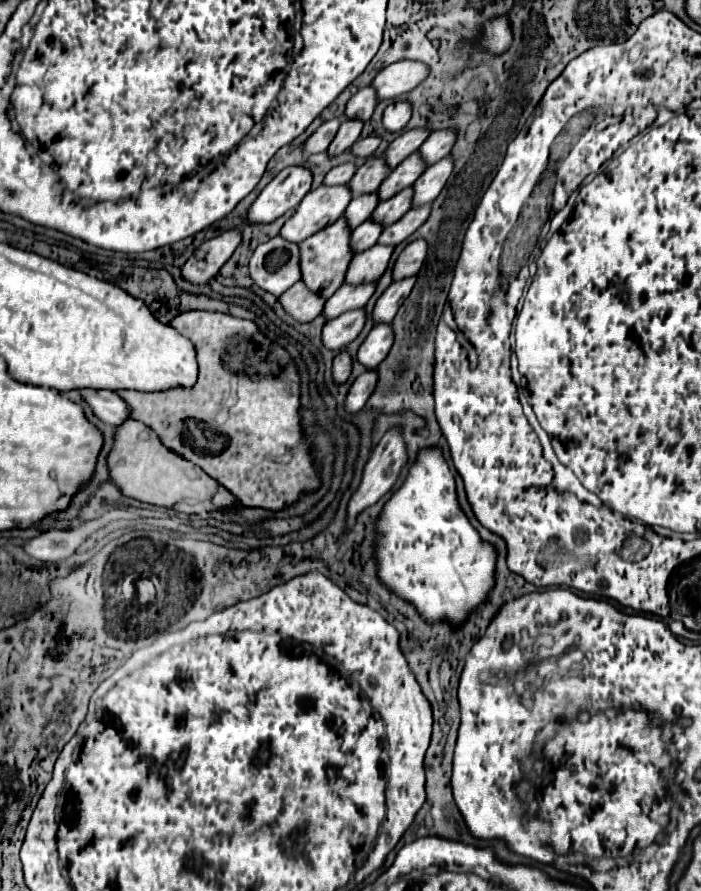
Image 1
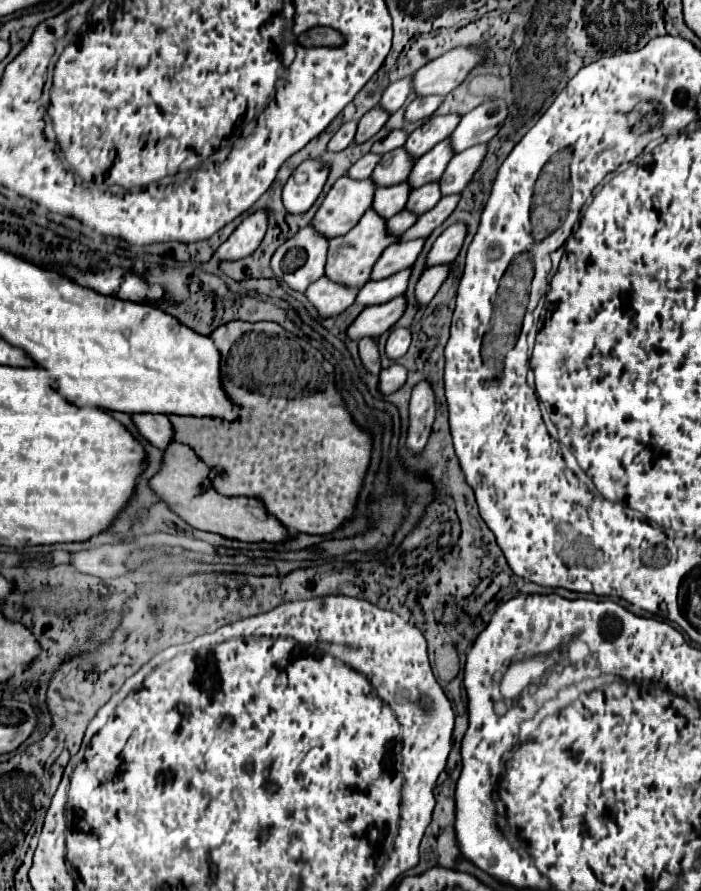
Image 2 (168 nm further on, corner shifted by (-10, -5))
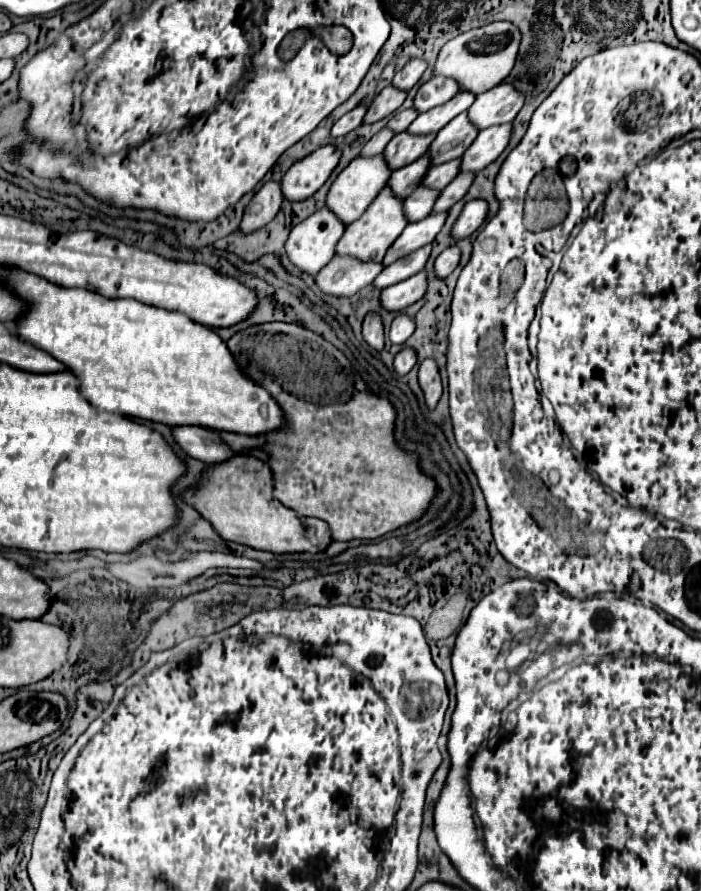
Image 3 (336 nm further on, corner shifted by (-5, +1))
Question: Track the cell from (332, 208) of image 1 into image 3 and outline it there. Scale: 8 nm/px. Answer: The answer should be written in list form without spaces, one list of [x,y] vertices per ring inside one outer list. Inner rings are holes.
[[[377,155],[377,157],[355,157],[333,181],[329,193],[327,193],[327,209],[331,209],[339,219],[341,223],[351,223],[355,219],[359,219],[367,205],[375,199],[375,195],[385,187],[385,181],[389,179],[391,171],[389,167],[385,165],[385,159],[383,155]]]

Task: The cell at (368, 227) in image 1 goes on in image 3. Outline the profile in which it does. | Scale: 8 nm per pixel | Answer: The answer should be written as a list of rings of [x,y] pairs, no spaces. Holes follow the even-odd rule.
[[[419,187],[407,199],[403,199],[403,213],[405,213],[407,221],[415,223],[415,221],[421,221],[423,217],[427,217],[431,213],[431,207],[433,207],[437,195],[439,195],[437,191]]]

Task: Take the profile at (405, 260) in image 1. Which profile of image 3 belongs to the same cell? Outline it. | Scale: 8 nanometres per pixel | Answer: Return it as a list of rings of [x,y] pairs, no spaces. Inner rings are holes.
[[[477,199],[477,201],[469,201],[465,203],[461,215],[457,217],[453,229],[451,229],[451,237],[453,239],[465,239],[469,237],[473,231],[477,231],[481,227],[481,223],[485,221],[487,215],[487,205],[485,201]]]

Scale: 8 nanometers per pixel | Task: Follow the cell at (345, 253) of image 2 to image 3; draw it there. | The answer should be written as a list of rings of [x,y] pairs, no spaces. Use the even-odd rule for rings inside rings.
[[[383,189],[375,197],[375,201],[367,207],[367,211],[357,221],[347,225],[343,237],[339,239],[339,243],[335,247],[335,255],[349,255],[349,257],[355,257],[359,261],[375,261],[375,263],[379,263],[383,259],[387,247],[391,247],[391,243],[401,235],[401,231],[405,227],[407,227],[407,219],[403,215],[401,201],[395,199],[391,189]]]

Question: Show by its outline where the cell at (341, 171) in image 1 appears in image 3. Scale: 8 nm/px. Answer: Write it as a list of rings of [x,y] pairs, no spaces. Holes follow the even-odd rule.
[[[381,129],[379,133],[375,133],[375,135],[365,143],[365,147],[361,149],[361,155],[365,155],[365,157],[381,155],[381,153],[383,153],[383,149],[385,149],[385,145],[391,141],[391,137],[393,137],[393,133],[391,133],[391,131]]]

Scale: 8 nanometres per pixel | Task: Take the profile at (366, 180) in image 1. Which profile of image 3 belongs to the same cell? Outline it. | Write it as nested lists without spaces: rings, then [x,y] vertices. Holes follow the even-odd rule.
[[[409,133],[395,135],[383,151],[383,157],[385,157],[389,169],[395,171],[403,165],[413,163],[421,155],[425,155],[425,151],[433,139],[435,139],[435,135],[409,135]]]

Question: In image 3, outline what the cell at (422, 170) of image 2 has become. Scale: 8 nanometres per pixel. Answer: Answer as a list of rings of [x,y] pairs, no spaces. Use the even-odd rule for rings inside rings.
[[[465,113],[457,115],[437,133],[433,143],[429,145],[427,155],[431,157],[431,165],[439,165],[463,155],[463,151],[471,145],[475,135],[477,135],[477,129],[469,123],[467,115]]]

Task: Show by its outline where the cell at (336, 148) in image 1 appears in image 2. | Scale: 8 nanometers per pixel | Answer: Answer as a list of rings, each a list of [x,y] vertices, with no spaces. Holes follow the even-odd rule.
[[[376,105],[374,109],[370,109],[370,111],[360,119],[354,141],[356,141],[356,143],[368,141],[372,135],[376,135],[376,133],[382,129],[382,125],[388,121],[388,117],[390,117],[390,113],[384,111],[382,107],[378,107],[378,105]]]

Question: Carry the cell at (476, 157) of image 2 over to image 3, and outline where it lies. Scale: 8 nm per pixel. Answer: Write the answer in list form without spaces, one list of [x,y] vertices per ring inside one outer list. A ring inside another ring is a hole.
[[[493,125],[489,129],[479,131],[475,141],[469,145],[469,149],[461,155],[459,173],[477,173],[485,169],[491,161],[495,161],[503,149],[509,143],[511,125]]]

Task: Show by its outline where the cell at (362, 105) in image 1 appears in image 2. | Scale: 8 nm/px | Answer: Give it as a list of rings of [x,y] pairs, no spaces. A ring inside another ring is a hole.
[[[408,75],[408,77],[392,83],[384,91],[384,95],[380,99],[380,107],[384,107],[388,113],[394,113],[394,111],[398,111],[404,105],[404,101],[408,99],[408,95],[412,91],[414,91],[414,83],[412,83],[412,75]]]

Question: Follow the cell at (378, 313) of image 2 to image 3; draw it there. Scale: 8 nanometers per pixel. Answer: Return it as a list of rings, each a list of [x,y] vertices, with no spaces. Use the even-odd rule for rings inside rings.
[[[417,273],[399,285],[391,285],[381,291],[381,307],[389,313],[399,313],[405,307],[413,305],[425,295],[427,281],[425,273]]]

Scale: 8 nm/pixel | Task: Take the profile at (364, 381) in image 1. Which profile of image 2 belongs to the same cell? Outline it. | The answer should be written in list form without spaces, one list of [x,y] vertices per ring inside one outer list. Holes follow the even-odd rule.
[[[396,363],[388,369],[382,369],[380,371],[380,391],[384,395],[388,395],[388,393],[394,393],[396,389],[400,389],[406,383],[406,373],[408,371]]]

